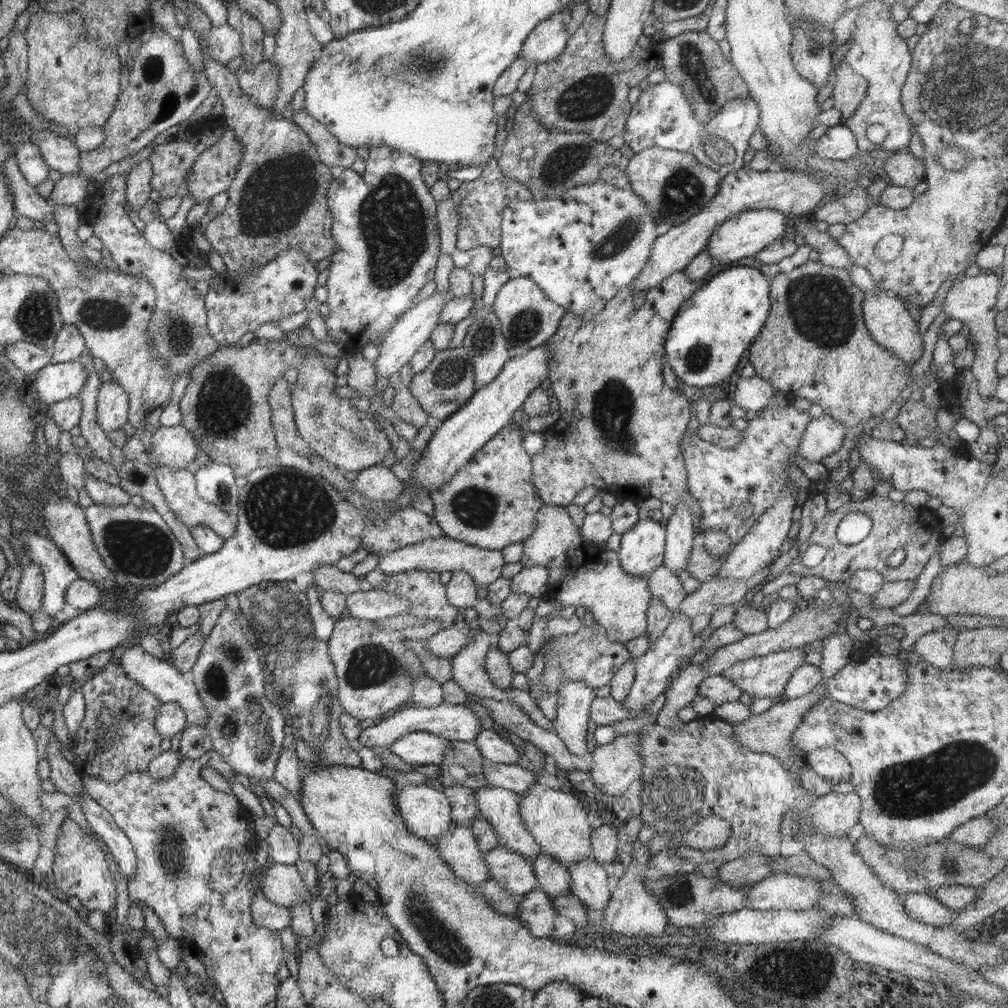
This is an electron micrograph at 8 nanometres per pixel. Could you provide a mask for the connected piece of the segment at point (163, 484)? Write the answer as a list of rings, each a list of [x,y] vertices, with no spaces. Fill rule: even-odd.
[[[155,462],[154,466],[155,476],[158,482],[158,487],[168,503],[168,507],[172,509],[172,512],[176,514],[176,517],[180,519],[186,527],[189,529],[203,525],[212,528],[214,532],[217,532],[222,538],[227,539],[235,535],[238,527],[238,520],[236,516],[230,513],[226,513],[222,510],[221,506],[209,504],[204,498],[197,492],[197,480],[194,477],[193,469],[166,469],[166,466]]]

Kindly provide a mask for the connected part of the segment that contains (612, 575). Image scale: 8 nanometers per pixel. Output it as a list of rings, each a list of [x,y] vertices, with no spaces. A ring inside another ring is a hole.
[[[544,505],[540,508],[536,521],[538,521],[538,528],[534,529],[532,536],[521,542],[523,554],[519,562],[523,567],[540,565],[548,568],[548,587],[554,590],[552,598],[557,600],[562,608],[584,606],[604,627],[610,640],[627,643],[629,640],[636,640],[644,634],[647,629],[647,610],[653,598],[648,589],[647,578],[626,574],[621,565],[619,554],[609,550],[605,543],[586,542],[582,538],[578,526],[568,515],[566,508]]]

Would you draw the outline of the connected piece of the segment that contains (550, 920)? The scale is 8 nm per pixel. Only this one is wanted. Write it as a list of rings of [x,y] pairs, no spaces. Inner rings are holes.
[[[540,888],[523,895],[514,916],[530,929],[532,936],[542,939],[552,936],[558,913],[554,911],[550,896]]]

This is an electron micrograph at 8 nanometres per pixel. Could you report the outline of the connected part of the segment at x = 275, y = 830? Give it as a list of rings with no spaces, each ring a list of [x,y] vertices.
[[[276,823],[265,838],[268,843],[269,862],[278,862],[287,865],[294,865],[299,859],[298,840],[286,829]]]

